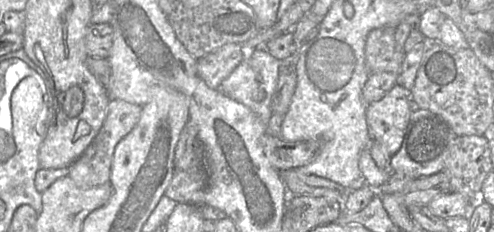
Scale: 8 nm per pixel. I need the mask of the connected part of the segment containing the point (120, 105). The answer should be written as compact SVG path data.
M111 99L104 123L85 152L68 168L67 176L78 186L92 188L110 184L111 164L116 145L136 126L142 106L120 99Z

